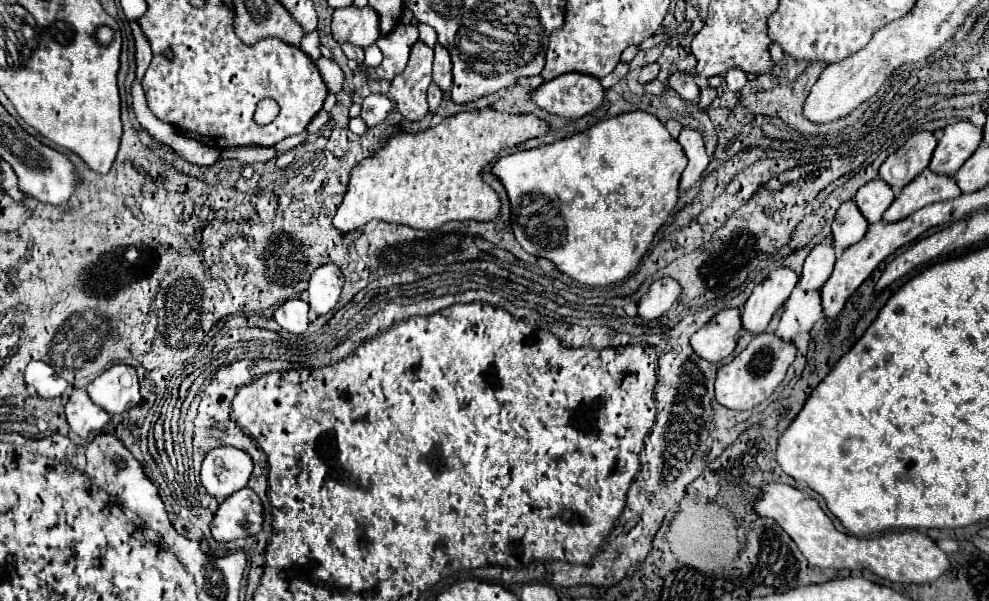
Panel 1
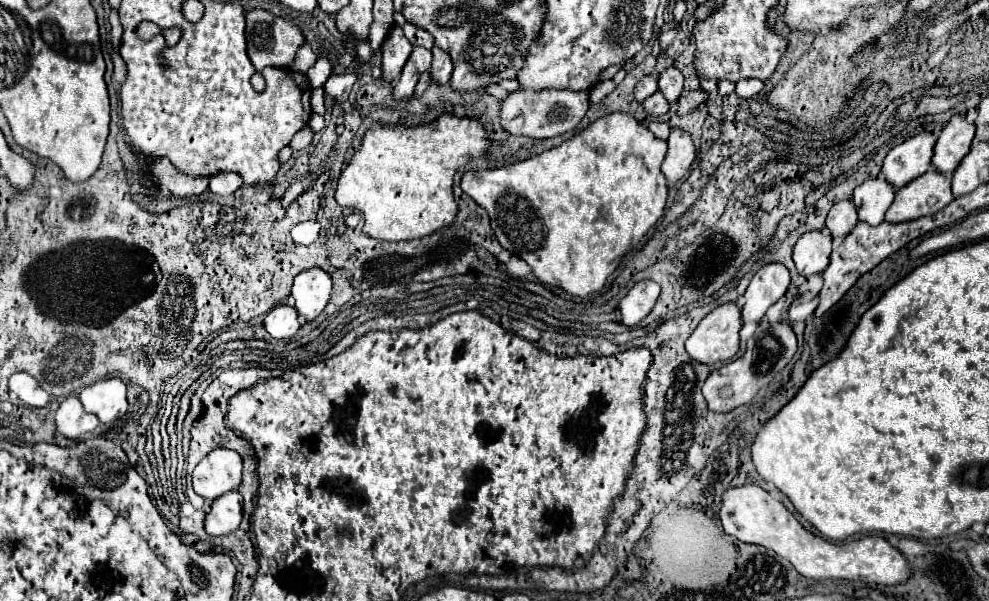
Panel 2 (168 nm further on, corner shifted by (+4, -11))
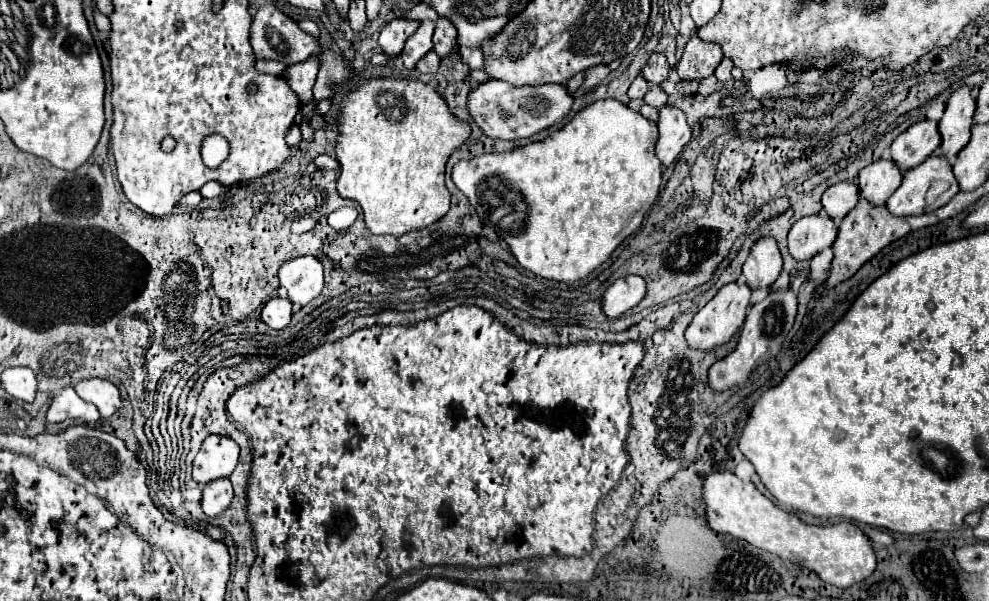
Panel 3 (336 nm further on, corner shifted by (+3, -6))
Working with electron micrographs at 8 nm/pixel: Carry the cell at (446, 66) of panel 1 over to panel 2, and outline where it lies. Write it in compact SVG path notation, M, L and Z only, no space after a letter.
M434 46L432 48L432 68L430 68L432 78L438 84L446 84L450 80L450 76L452 76L452 70L454 70L454 66L452 66L450 54L446 54L446 50Z

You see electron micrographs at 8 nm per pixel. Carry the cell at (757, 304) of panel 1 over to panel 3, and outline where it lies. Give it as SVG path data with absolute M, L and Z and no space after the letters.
M761 237L743 265L745 283L751 289L771 289L783 269L783 259L773 237Z

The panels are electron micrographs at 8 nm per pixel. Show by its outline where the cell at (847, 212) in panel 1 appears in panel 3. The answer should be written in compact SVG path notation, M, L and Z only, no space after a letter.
M837 183L823 193L823 209L833 221L841 221L859 201L859 189L855 183Z

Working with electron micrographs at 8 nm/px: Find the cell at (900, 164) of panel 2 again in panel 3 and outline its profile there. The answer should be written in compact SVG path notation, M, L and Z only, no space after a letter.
M921 121L911 125L905 133L901 133L889 147L889 157L901 169L901 173L921 165L931 153L939 147L939 131L937 121Z

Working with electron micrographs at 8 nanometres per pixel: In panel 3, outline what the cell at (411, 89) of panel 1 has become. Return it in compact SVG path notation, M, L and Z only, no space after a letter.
M425 21L425 23L419 25L417 33L413 33L411 39L407 39L405 49L401 53L401 61L407 69L415 69L417 61L433 49L431 37L433 37L433 23Z

